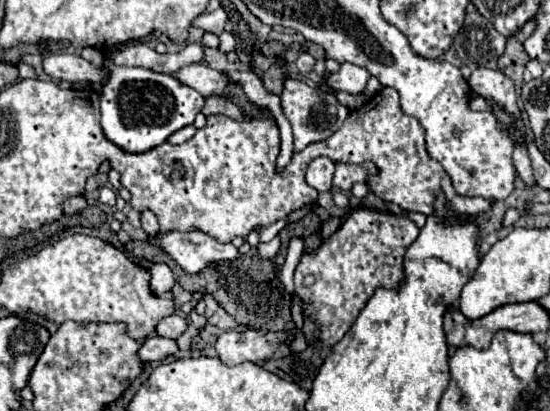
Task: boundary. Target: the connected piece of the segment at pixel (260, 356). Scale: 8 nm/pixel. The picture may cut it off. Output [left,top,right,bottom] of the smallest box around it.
[215,331,285,365]

